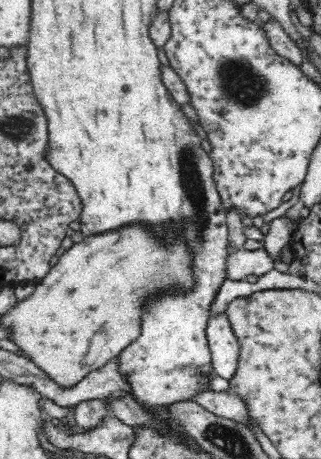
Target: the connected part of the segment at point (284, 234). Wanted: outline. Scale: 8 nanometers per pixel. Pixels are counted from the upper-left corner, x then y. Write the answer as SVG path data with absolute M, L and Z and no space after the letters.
M286 214L273 220L270 223L269 232L264 236L262 242L266 254L272 260L273 268L281 272L281 274L290 274L289 265L281 260L281 254L283 254L283 248L287 244L290 244L297 224L297 222L286 216Z

